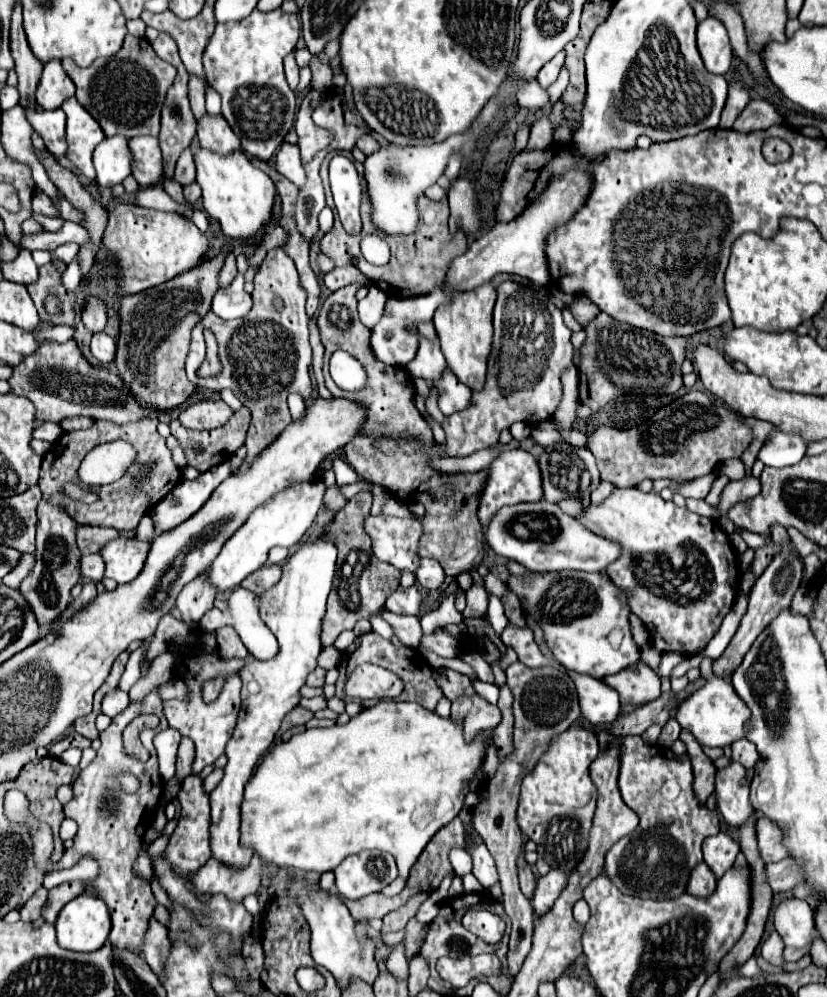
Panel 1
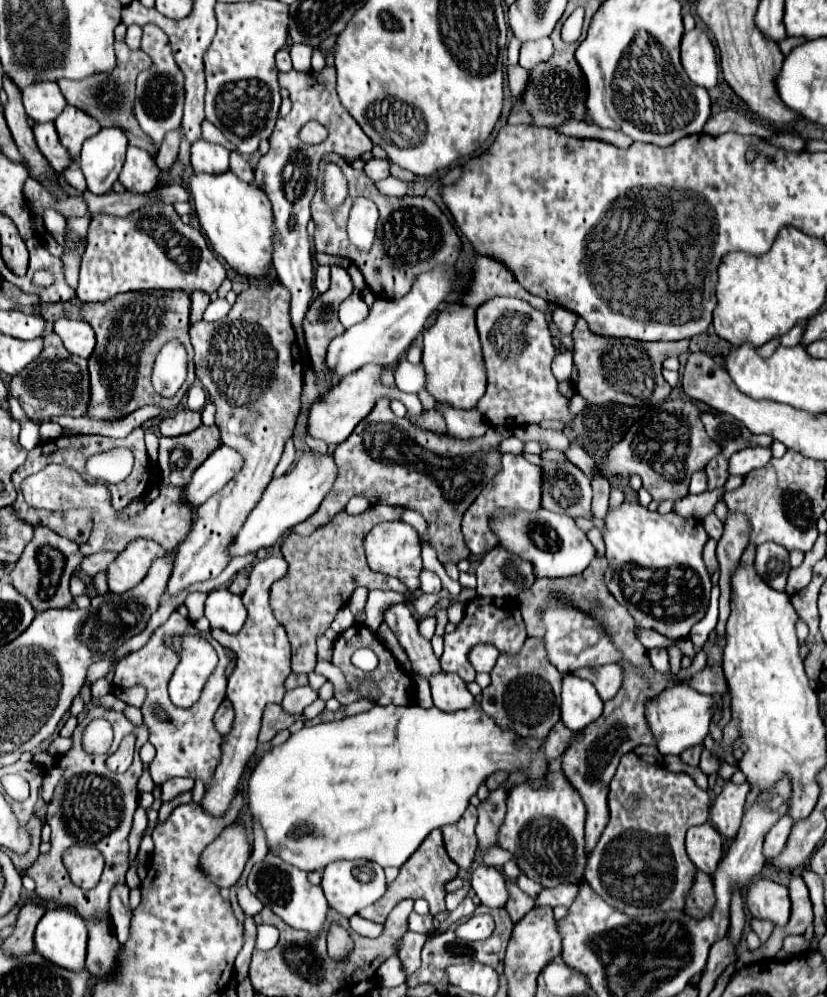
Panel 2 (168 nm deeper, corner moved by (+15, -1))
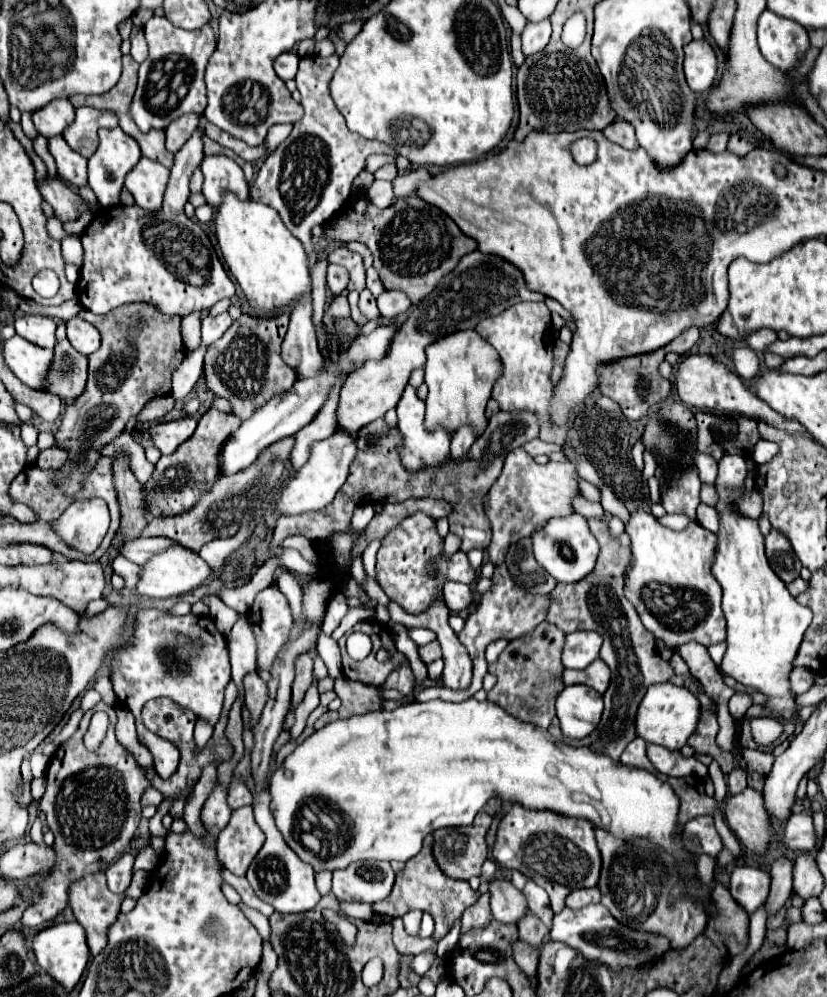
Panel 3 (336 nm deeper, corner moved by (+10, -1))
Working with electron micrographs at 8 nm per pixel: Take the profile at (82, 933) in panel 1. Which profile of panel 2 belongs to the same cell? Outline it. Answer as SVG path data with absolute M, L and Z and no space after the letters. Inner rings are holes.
M54 907L44 913L36 927L34 949L60 967L80 971L84 969L86 939L84 919L70 907Z

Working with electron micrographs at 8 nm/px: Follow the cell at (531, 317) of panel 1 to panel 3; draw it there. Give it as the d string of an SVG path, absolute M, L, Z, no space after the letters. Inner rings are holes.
M517 303L495 317L483 319L475 329L503 359L503 375L493 387L493 399L501 401L503 411L535 411L541 419L541 439L563 445L569 427L555 427L549 419L549 399L553 395L553 383L549 381L553 367L553 337L551 313L545 303Z

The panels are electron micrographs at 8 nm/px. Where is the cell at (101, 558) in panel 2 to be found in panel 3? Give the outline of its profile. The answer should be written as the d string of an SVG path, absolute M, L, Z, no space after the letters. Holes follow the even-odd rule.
M147 537L137 539L135 543L125 543L125 547L121 547L119 553L137 565L145 565L153 555L165 551L165 547L173 547L173 543L175 541L165 537Z

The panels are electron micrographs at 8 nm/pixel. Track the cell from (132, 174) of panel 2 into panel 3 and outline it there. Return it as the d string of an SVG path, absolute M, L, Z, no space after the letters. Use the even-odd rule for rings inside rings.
M141 157L133 171L125 179L125 187L133 195L135 203L145 211L159 211L163 193L169 181L169 169L161 163Z

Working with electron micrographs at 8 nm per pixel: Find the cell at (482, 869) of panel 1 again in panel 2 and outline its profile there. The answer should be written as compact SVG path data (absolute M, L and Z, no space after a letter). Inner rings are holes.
M478 865L472 871L472 889L486 907L504 907L508 901L504 875L496 867Z

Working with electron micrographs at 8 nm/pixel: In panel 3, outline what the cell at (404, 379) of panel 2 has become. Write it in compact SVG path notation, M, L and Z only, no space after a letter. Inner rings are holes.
M411 385L405 387L403 397L397 403L397 417L399 417L397 429L399 429L401 439L403 439L401 441L401 447L397 447L397 453L399 453L399 459L401 459L403 467L409 473L417 473L417 471L427 471L427 469L433 469L433 467L441 467L441 463L445 463L445 459L449 455L449 441L451 441L451 437L443 429L437 429L433 433L427 433L425 431L425 427L423 427L423 417L425 417L423 401L417 397L417 393L415 393L415 389Z

